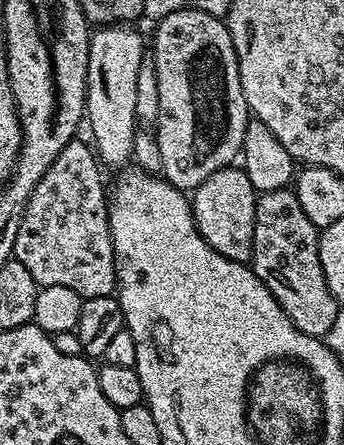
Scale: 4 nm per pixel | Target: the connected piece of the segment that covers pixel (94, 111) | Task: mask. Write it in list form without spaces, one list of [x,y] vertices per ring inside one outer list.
[[[130,25],[99,26],[90,36],[88,49],[85,118],[94,134],[92,146],[103,164],[111,163],[118,168],[131,162],[134,133],[139,126],[136,117],[136,77],[140,74],[144,48],[141,37],[134,29]]]

